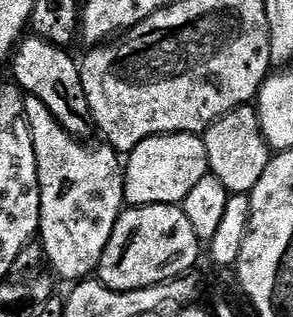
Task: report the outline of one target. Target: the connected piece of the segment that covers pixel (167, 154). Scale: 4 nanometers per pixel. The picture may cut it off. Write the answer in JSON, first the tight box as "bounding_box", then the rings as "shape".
{"bounding_box":[124,132,210,204],"shape":[[[167,132],[165,136],[149,136],[140,146],[128,154],[124,164],[126,178],[126,204],[177,204],[188,198],[188,194],[210,170],[206,141],[192,132]]]}

